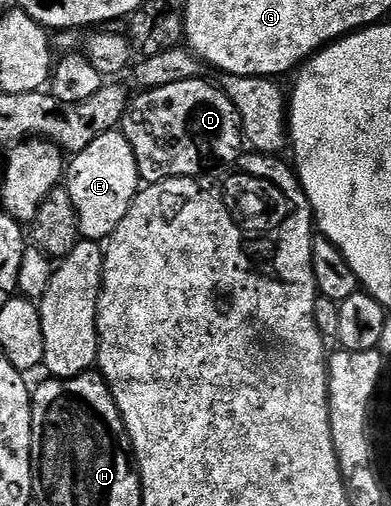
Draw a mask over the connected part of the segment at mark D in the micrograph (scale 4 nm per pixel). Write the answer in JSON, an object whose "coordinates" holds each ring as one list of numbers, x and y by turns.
{"coordinates":[[200,77,177,81,177,85,161,85,152,91,139,93,136,99,134,96,128,102,121,130,133,149,139,178,144,184,160,183,166,179,195,179,202,173,203,167,211,171,218,163,238,164,245,147,239,114,223,88,214,82,206,83,205,80]]}

